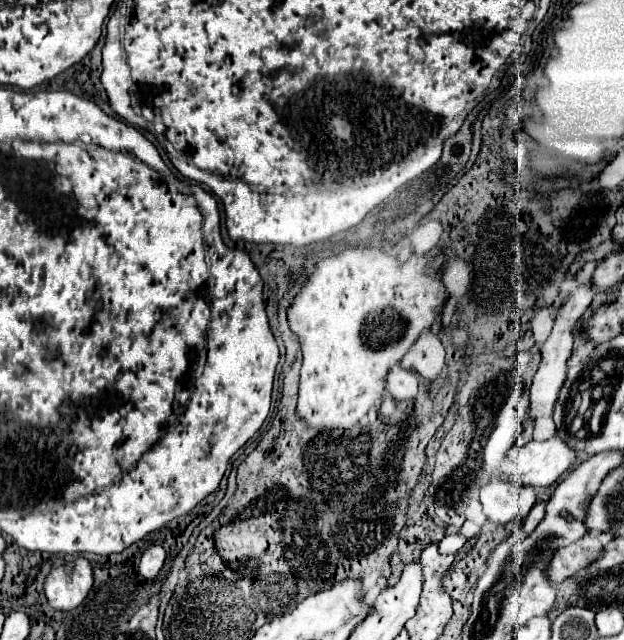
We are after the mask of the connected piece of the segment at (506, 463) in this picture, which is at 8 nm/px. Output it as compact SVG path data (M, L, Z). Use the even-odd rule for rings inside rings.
M553 436L553 438L545 440L545 442L531 440L529 444L517 448L517 450L511 450L509 456L499 464L499 470L501 470L503 478L513 480L513 482L531 484L531 486L551 486L575 464L577 454L579 452L569 448L565 444L565 440L561 440L559 436Z

